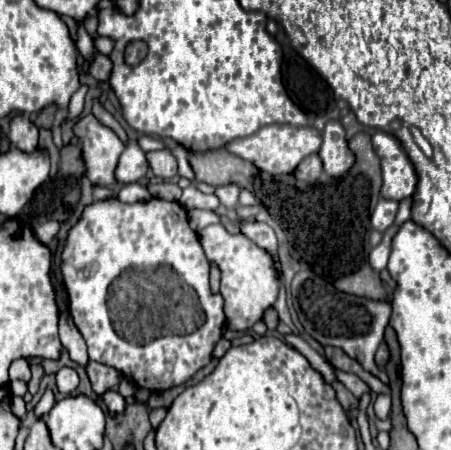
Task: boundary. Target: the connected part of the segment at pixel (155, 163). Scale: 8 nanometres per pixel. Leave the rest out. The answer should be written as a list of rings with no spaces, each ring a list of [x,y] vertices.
[[[166,148],[154,150],[154,152],[146,152],[146,156],[148,156],[148,164],[156,176],[172,178],[178,174],[178,162],[170,150],[166,150]]]

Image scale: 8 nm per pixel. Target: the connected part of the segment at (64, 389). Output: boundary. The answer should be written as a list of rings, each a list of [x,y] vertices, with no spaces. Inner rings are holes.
[[[62,366],[58,372],[56,372],[56,386],[62,394],[70,394],[78,388],[78,374],[76,370],[68,368],[68,366]]]

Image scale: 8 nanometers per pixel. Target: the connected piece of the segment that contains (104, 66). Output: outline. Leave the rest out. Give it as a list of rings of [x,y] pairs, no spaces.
[[[94,52],[92,62],[90,62],[90,76],[94,76],[100,82],[106,82],[108,76],[110,76],[110,70],[112,70],[110,58],[100,54],[100,52]]]

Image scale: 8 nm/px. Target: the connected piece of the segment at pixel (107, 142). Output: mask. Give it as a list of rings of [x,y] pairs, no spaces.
[[[94,114],[78,118],[72,130],[82,146],[86,178],[92,184],[114,186],[114,168],[120,154],[124,152],[124,144],[120,142],[120,138]]]

